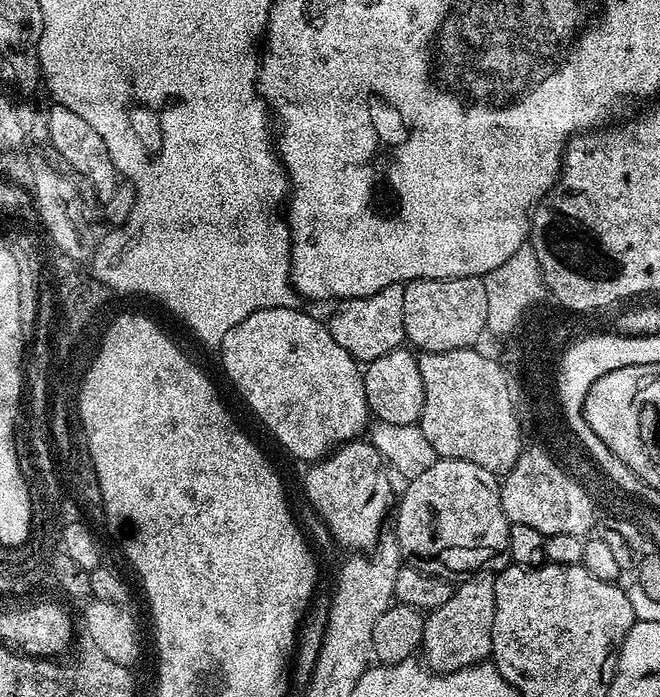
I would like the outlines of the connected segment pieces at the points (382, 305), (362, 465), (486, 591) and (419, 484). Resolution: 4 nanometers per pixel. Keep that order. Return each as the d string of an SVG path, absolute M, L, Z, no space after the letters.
M391 284L369 296L359 296L339 301L335 305L332 317L326 323L334 342L346 350L358 362L367 362L374 358L382 358L382 354L390 354L390 350L401 347L405 343L404 319L402 318L402 298L404 284Z
M357 438L341 444L323 460L315 461L304 476L304 492L312 503L311 511L323 521L333 541L353 553L364 554L380 541L380 523L394 508L389 469L378 450L367 439Z
M468 578L465 584L457 583L450 602L442 602L442 606L427 613L422 660L437 674L457 672L469 668L471 664L483 665L492 655L494 586L491 579L476 579L480 578Z
M438 458L434 462L434 466L430 466L430 470L426 470L423 474L418 474L418 478L407 481L403 485L404 497L399 497L398 503L394 508L394 517L396 516L396 529L394 535L401 553L405 557L413 556L416 560L441 560L444 565L438 568L439 575L448 578L453 574L452 568L456 572L468 571L468 574L476 574L480 567L492 568L491 570L499 570L505 567L506 553L508 550L508 529L510 527L506 514L500 505L500 485L501 481L490 470L482 470L482 466L474 466L474 462L462 462L461 460L446 460Z

